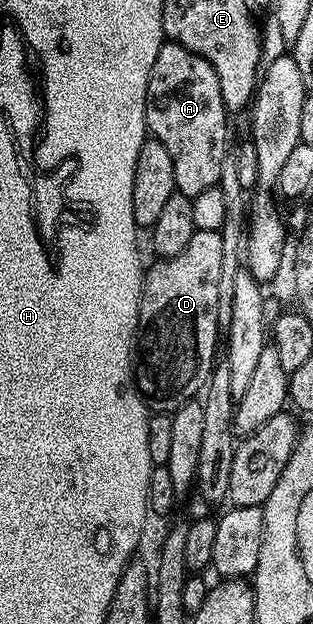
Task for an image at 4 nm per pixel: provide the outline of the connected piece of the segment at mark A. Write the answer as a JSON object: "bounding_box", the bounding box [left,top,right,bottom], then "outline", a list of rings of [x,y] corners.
{"bounding_box":[146,40,230,198],"outline":[[[165,40],[150,71],[146,123],[148,133],[170,151],[174,159],[176,192],[194,198],[220,184],[228,153],[228,120],[230,114],[222,103],[218,75],[202,55],[194,55],[177,41]]]}

